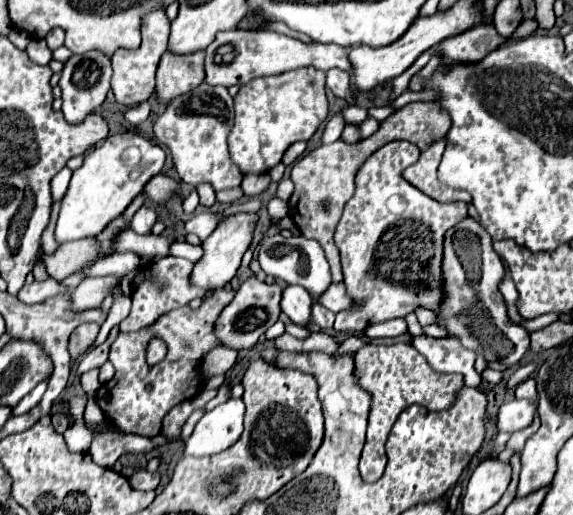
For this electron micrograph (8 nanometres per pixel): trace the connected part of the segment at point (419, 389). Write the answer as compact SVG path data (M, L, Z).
M366 344L356 352L354 378L362 390L372 396L368 417L366 442L362 449L359 471L366 482L376 482L386 466L386 438L400 416L400 412L412 404L422 404L428 410L448 410L458 398L458 390L464 388L462 374L438 374L430 368L426 358L412 344Z

